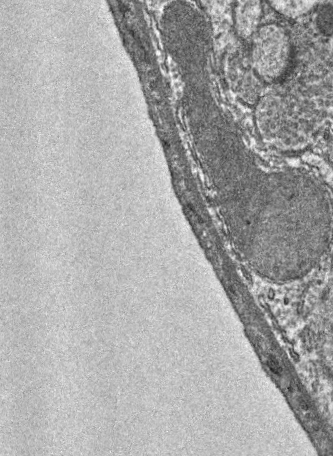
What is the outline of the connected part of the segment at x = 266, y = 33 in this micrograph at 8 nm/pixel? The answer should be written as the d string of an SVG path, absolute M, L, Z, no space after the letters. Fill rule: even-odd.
M278 23L261 24L249 42L251 66L265 84L280 80L292 62L289 33Z

